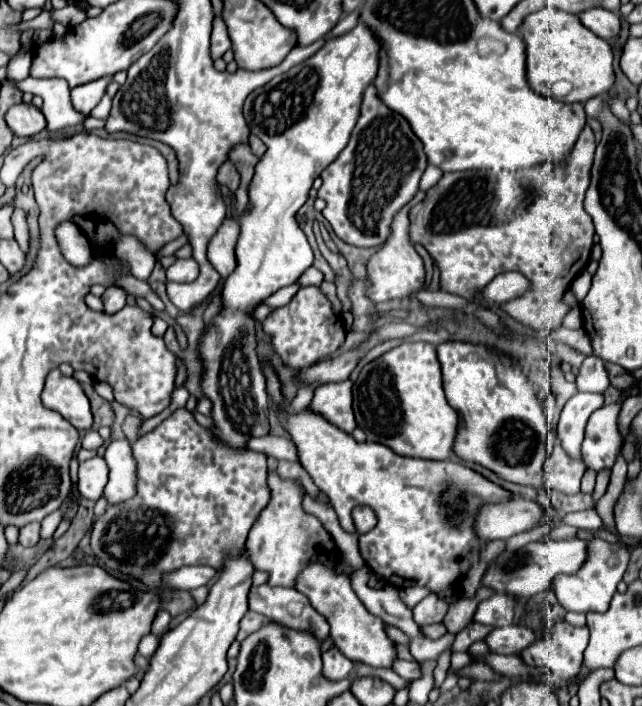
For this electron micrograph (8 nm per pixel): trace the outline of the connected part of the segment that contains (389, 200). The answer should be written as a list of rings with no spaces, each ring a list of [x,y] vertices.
[[[370,84],[364,92],[362,100],[362,114],[360,120],[350,136],[348,146],[340,156],[322,172],[322,186],[318,190],[318,198],[326,202],[324,208],[324,218],[330,222],[332,230],[340,240],[344,240],[350,246],[356,248],[376,248],[384,244],[388,232],[390,232],[390,222],[392,216],[418,192],[420,178],[426,170],[426,154],[420,144],[420,138],[414,136],[408,120],[400,116],[398,112],[390,110],[378,96],[376,86]]]

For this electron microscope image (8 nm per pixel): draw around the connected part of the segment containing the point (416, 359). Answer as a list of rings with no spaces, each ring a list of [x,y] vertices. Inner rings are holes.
[[[404,342],[380,358],[368,362],[354,386],[354,414],[356,424],[362,428],[368,436],[368,442],[378,442],[400,456],[412,456],[412,458],[426,458],[426,460],[448,460],[448,456],[454,450],[454,442],[458,436],[458,412],[452,410],[452,406],[444,398],[442,390],[442,370],[436,358],[436,346],[428,342]]]

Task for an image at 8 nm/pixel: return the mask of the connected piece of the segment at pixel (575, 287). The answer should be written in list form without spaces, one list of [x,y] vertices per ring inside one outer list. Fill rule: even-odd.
[[[584,270],[584,272],[580,272],[580,276],[576,276],[574,278],[574,282],[570,284],[570,290],[576,294],[576,298],[578,298],[578,302],[588,294],[588,288],[590,288],[590,280],[592,280],[592,276]]]

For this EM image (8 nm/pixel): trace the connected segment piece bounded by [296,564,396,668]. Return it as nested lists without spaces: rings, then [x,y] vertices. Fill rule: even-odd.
[[[312,564],[312,568],[308,568],[308,572],[300,578],[300,584],[296,584],[296,590],[306,594],[314,610],[326,618],[330,624],[330,638],[346,658],[360,660],[376,668],[390,668],[396,658],[396,650],[384,632],[384,622],[364,608],[354,594],[348,576],[332,576],[332,572],[324,572],[320,564]]]

